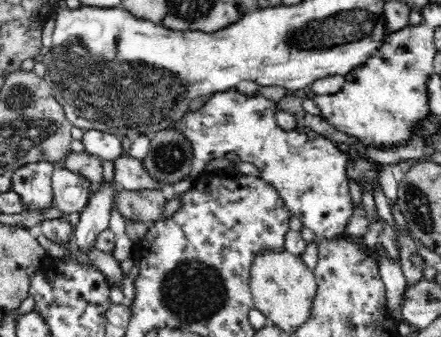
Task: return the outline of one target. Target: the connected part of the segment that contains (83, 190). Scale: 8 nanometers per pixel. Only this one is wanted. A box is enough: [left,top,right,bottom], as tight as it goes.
[51,168,92,216]

